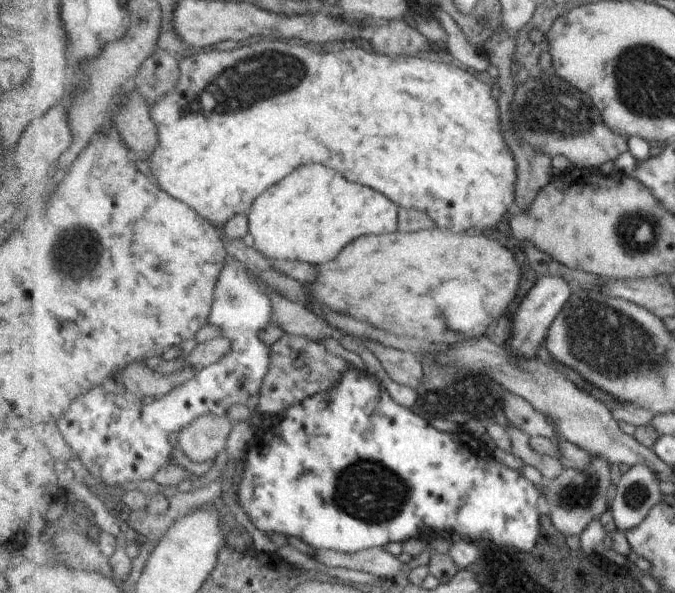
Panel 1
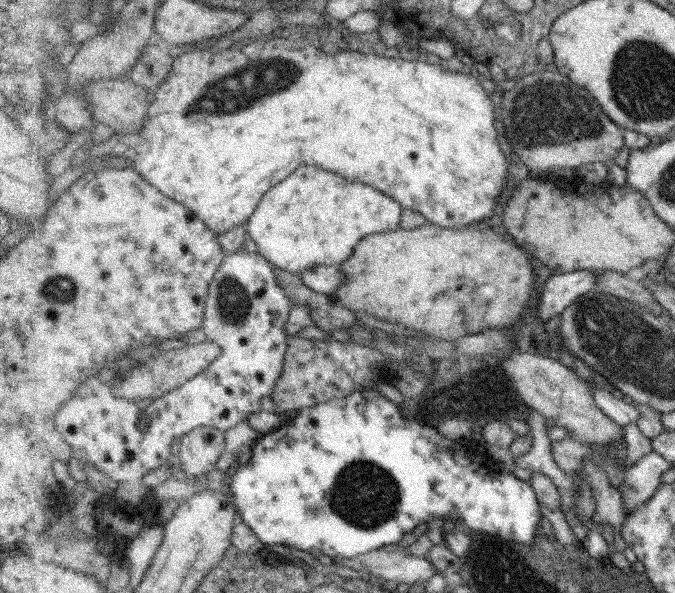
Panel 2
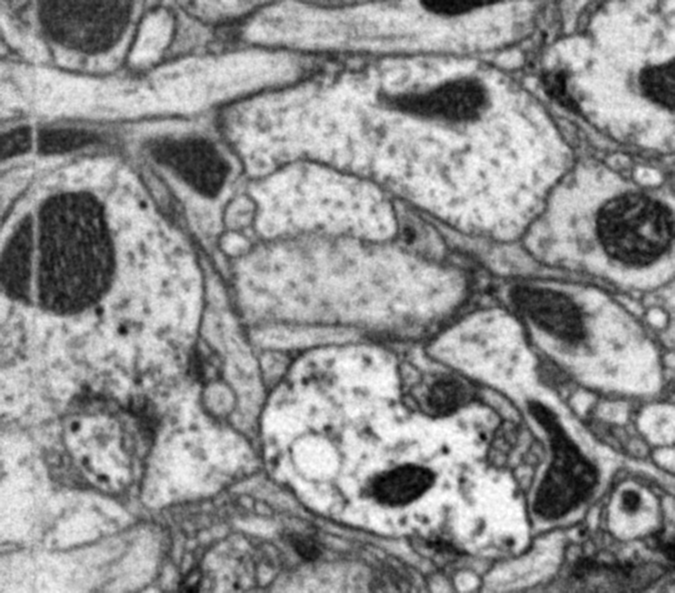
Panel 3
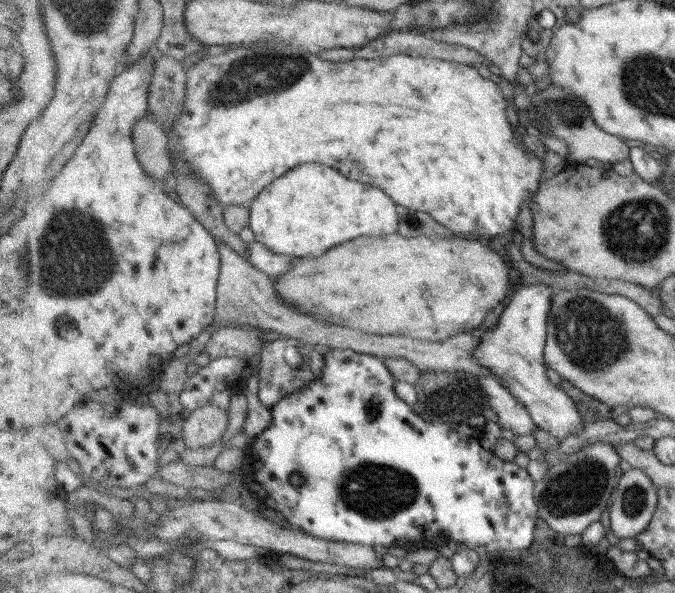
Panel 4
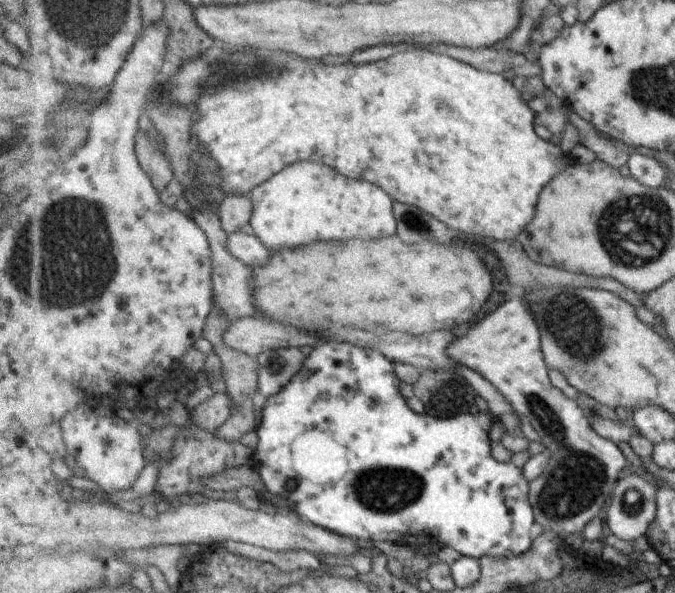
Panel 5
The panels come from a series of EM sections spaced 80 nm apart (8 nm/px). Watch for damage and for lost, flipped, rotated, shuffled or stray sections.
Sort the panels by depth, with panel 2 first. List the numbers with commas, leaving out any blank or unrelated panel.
2, 1, 4, 5, 3

